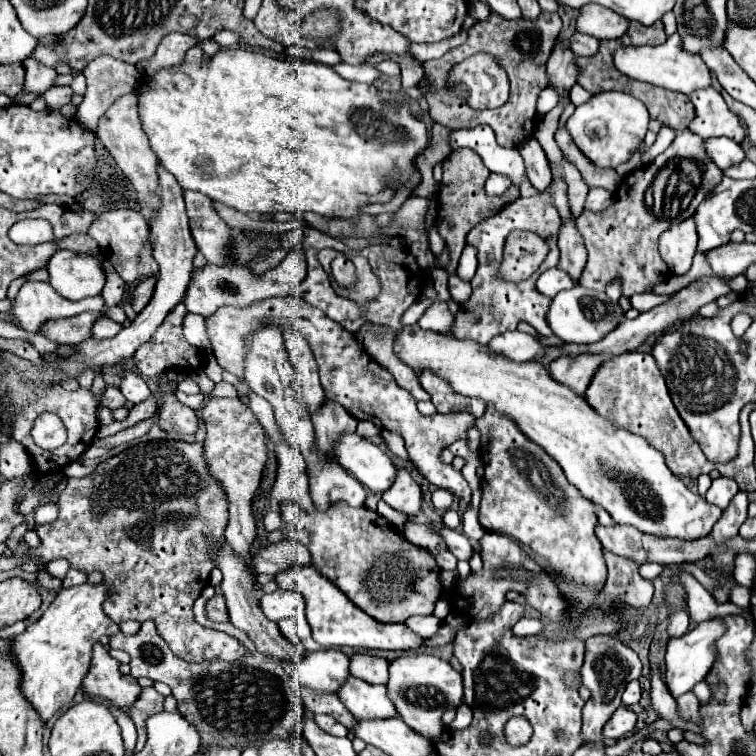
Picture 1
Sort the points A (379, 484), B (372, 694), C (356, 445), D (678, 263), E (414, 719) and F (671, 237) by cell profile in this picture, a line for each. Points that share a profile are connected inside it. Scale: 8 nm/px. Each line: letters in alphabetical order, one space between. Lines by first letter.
A C
B
D F
E

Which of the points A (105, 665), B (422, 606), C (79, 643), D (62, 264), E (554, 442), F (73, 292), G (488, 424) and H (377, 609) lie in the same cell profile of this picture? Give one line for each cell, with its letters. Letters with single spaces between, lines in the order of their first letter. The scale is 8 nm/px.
A
B H
C
D F
E
G

